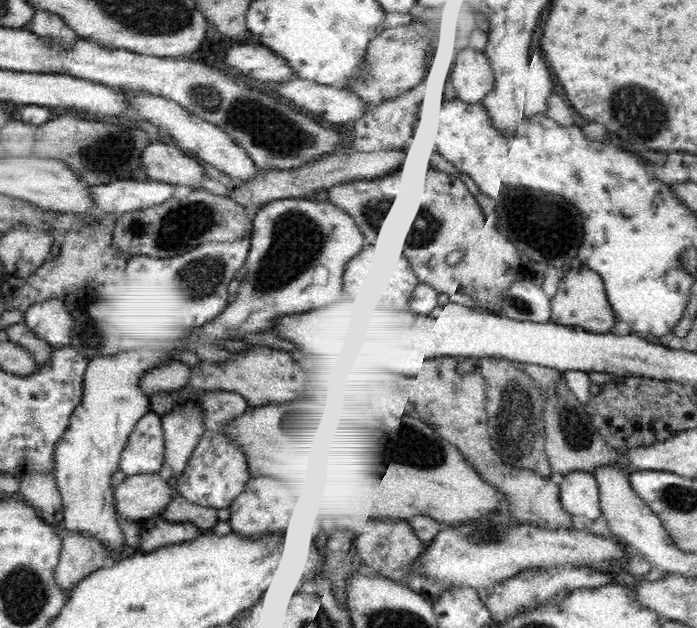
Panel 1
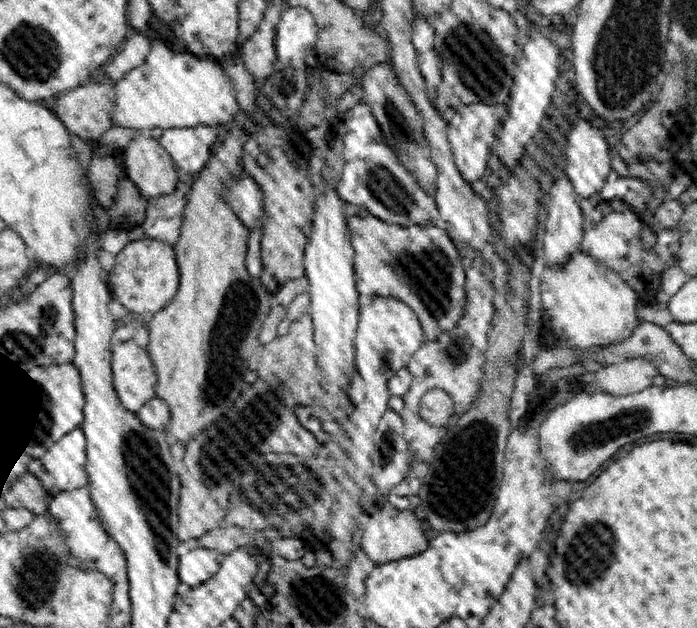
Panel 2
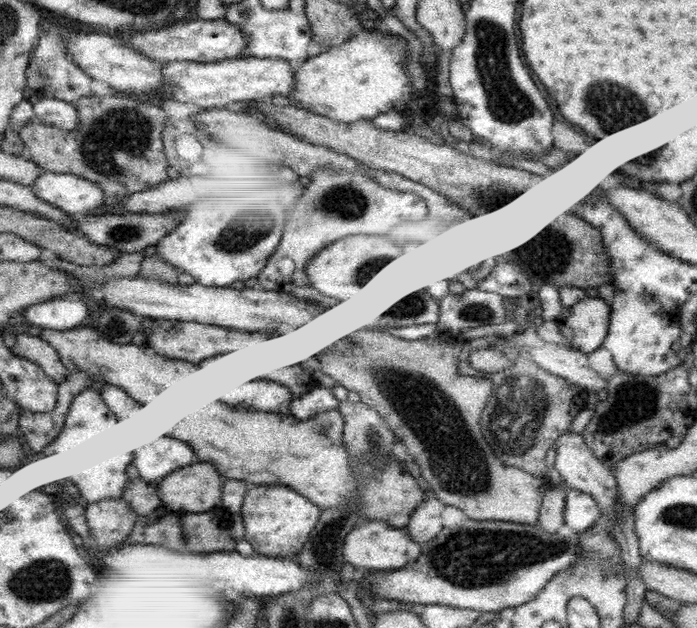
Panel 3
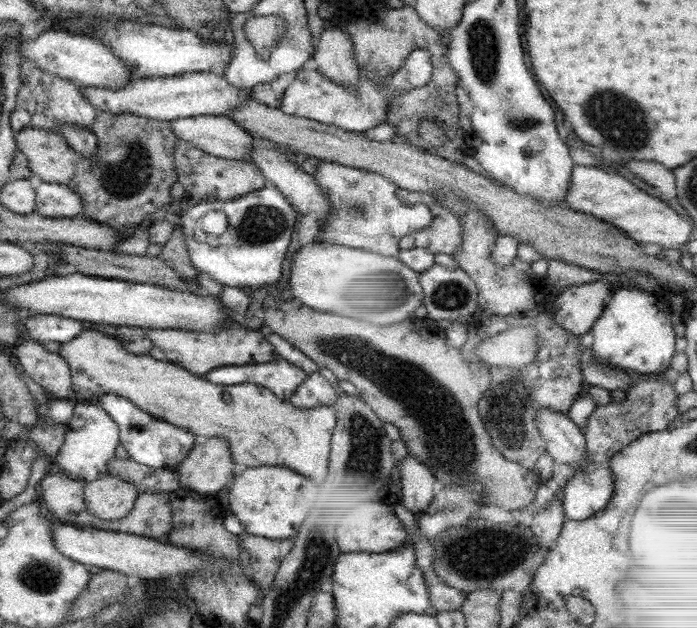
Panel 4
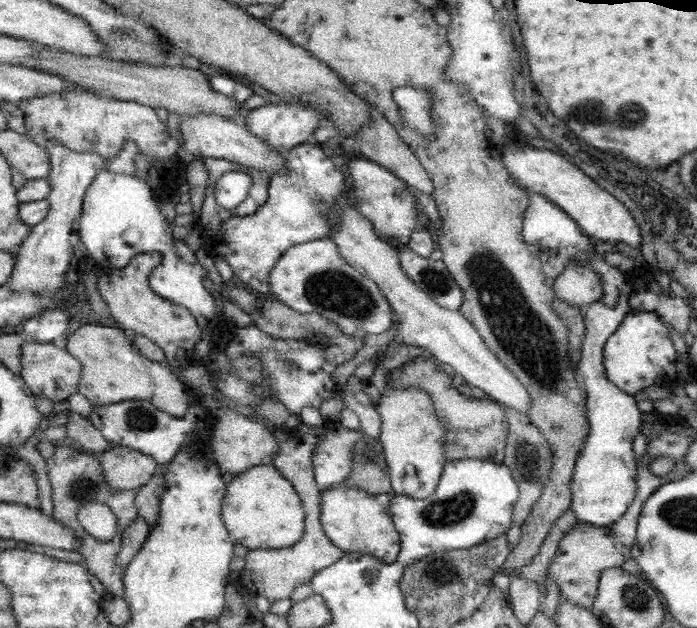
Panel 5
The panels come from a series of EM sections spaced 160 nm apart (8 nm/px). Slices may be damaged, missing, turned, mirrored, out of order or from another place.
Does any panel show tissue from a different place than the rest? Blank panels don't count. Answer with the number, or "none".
none

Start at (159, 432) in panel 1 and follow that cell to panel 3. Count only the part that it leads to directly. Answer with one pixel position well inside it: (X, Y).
(157, 455)

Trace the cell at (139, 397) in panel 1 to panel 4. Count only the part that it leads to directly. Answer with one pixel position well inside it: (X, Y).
(93, 437)

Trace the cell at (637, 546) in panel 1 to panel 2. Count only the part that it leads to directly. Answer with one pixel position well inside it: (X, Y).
(194, 615)

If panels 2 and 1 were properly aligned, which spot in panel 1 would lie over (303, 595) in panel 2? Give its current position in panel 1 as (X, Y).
(630, 402)

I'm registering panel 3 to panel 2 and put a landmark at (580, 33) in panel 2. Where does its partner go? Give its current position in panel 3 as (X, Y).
(108, 27)

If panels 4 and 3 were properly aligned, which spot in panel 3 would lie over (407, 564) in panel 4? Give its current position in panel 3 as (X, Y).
(413, 575)

